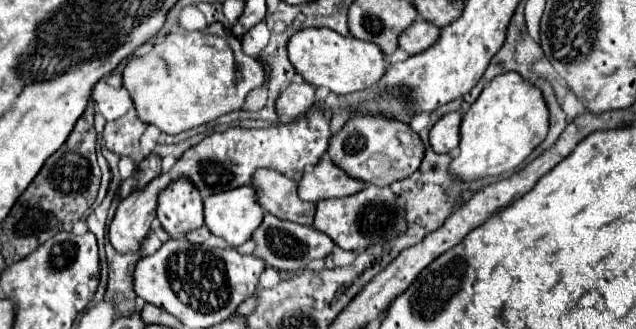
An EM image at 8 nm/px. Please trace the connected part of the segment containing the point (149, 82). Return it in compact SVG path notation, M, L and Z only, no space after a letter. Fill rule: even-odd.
M220 22L198 32L178 28L166 34L164 42L154 44L146 56L132 56L122 72L122 84L134 100L140 120L158 126L166 134L178 134L212 122L232 110L240 110L246 96L262 86L264 80L266 74L260 60L244 54L242 42L226 32ZM206 36L210 36L210 40L206 40Z

